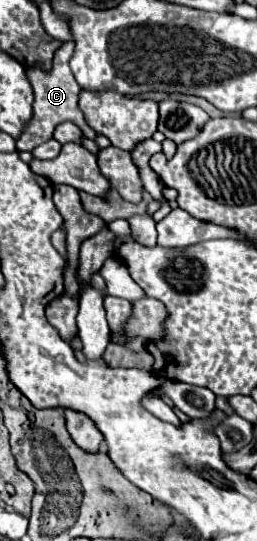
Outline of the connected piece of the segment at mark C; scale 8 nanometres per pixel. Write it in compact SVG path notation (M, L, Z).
M66 41L66 43L62 43L60 51L58 51L56 57L54 57L54 67L52 67L52 71L42 71L42 69L32 69L32 71L28 71L30 83L34 85L34 115L32 115L32 119L24 125L24 129L22 129L22 133L20 133L18 141L16 141L18 151L32 151L36 145L52 139L52 133L54 133L56 125L62 123L62 121L72 121L82 129L85 137L91 140L96 138L97 133L89 127L84 115L82 115L82 111L78 109L80 87L78 87L78 83L76 83L76 79L74 79L70 67L68 67L68 61L70 61L70 57L72 57L72 51L74 51L74 43Z

